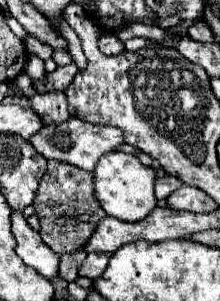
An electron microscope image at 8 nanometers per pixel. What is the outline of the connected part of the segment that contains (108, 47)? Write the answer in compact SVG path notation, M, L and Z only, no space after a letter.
M108 33L98 40L101 44L100 51L105 55L117 55L125 50L124 43L120 41L113 33Z

